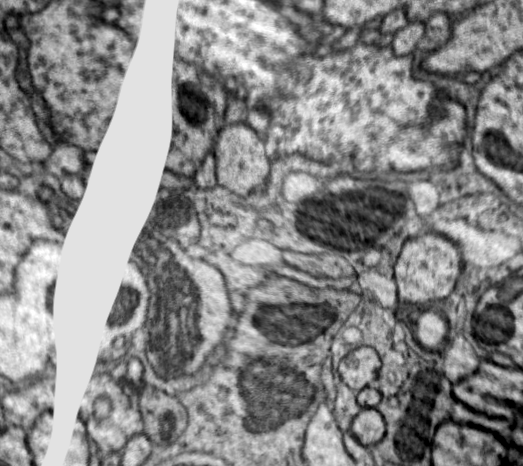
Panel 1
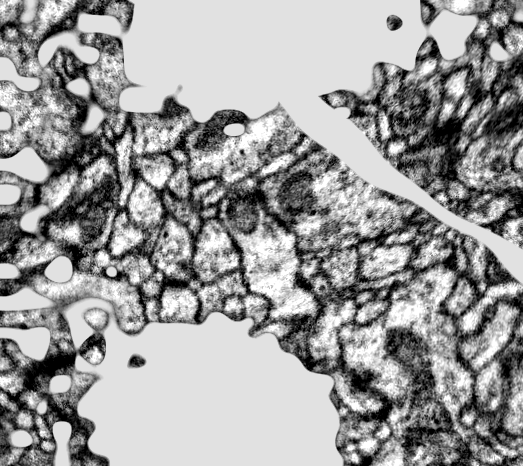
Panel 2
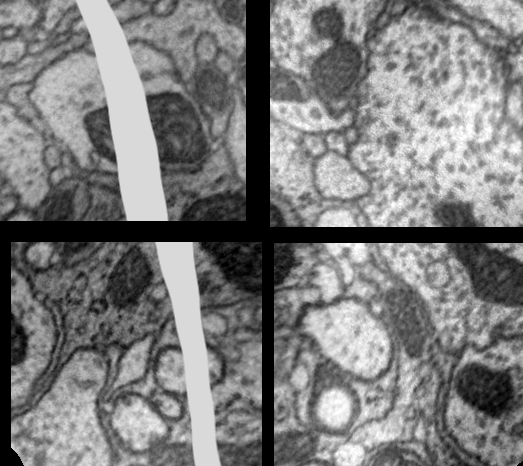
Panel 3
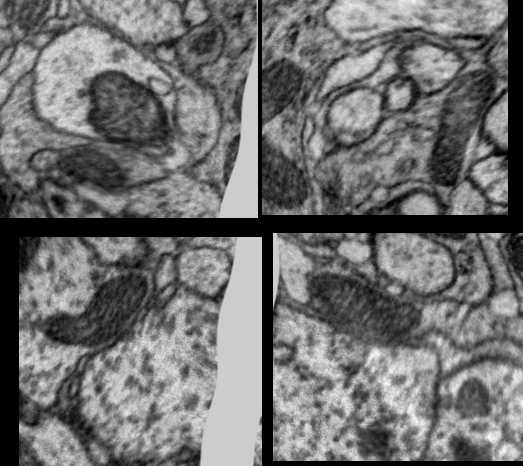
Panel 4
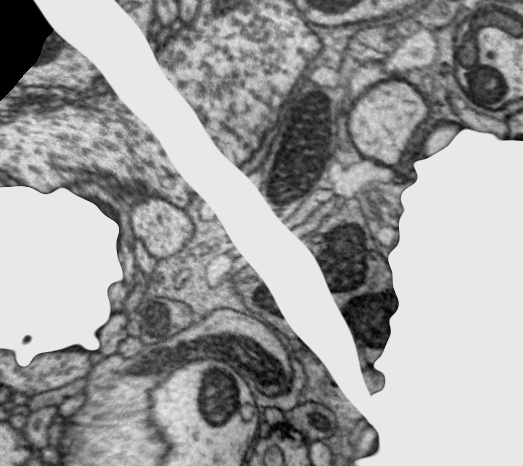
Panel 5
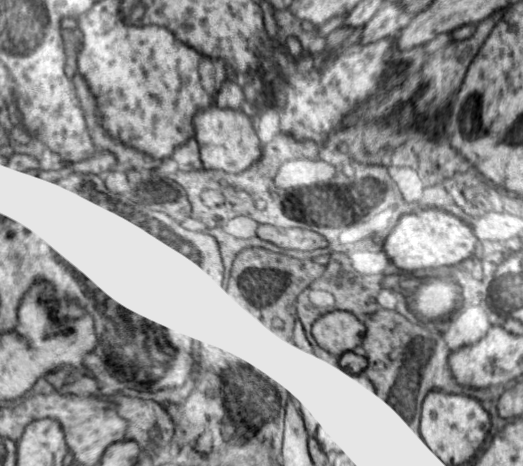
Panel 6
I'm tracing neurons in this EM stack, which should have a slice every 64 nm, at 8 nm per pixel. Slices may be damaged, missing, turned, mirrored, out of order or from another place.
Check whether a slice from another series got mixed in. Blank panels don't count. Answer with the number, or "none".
2

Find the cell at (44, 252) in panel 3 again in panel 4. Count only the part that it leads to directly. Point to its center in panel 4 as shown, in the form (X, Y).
(196, 12)

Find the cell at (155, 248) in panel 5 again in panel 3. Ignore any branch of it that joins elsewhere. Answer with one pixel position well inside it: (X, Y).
(337, 177)

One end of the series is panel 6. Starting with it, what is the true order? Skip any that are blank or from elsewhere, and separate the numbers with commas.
6, 1, 5, 4, 3

